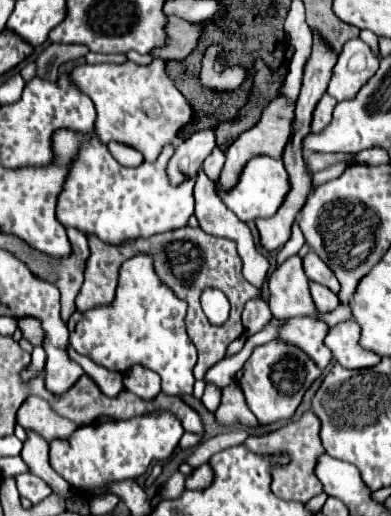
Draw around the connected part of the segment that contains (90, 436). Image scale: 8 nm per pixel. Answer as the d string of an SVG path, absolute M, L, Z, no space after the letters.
M150 412L128 420L92 422L80 426L68 438L54 438L50 442L52 468L74 486L80 498L88 498L90 490L104 488L120 480L142 476L154 460L166 460L178 446L184 428L172 412Z

